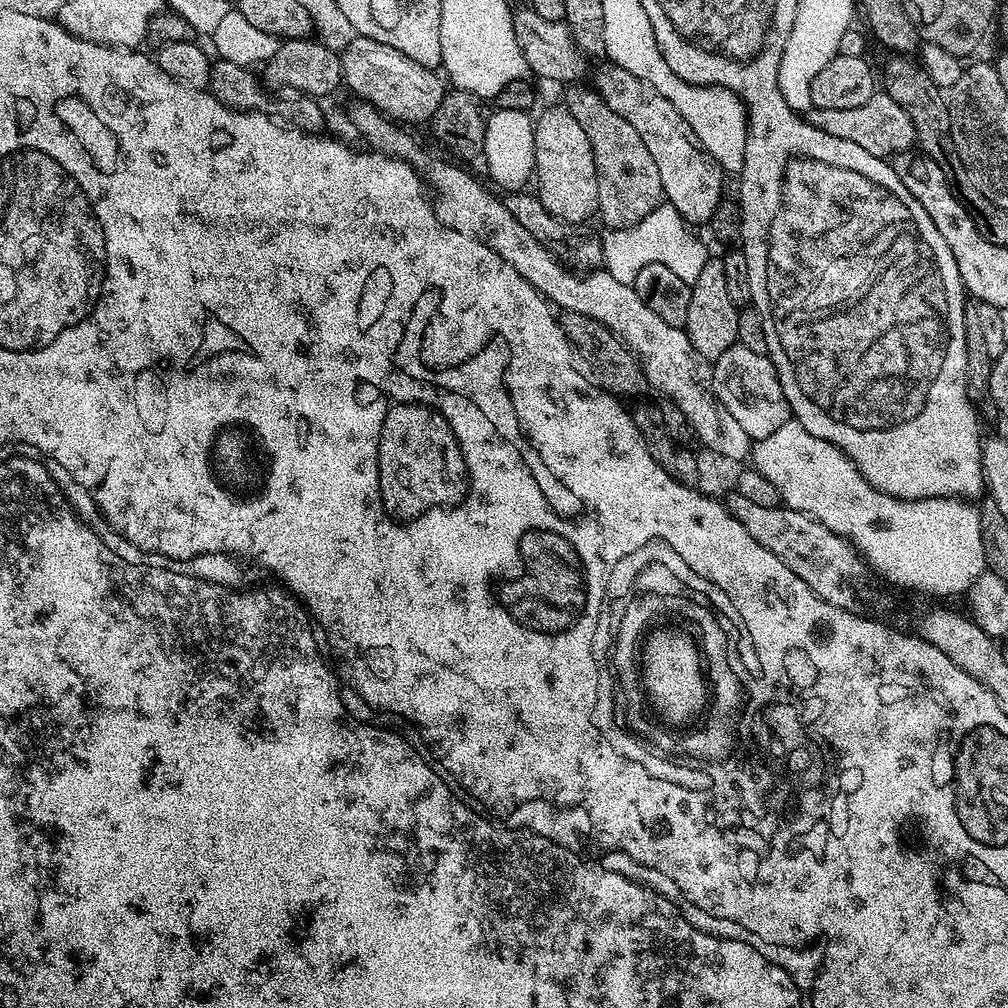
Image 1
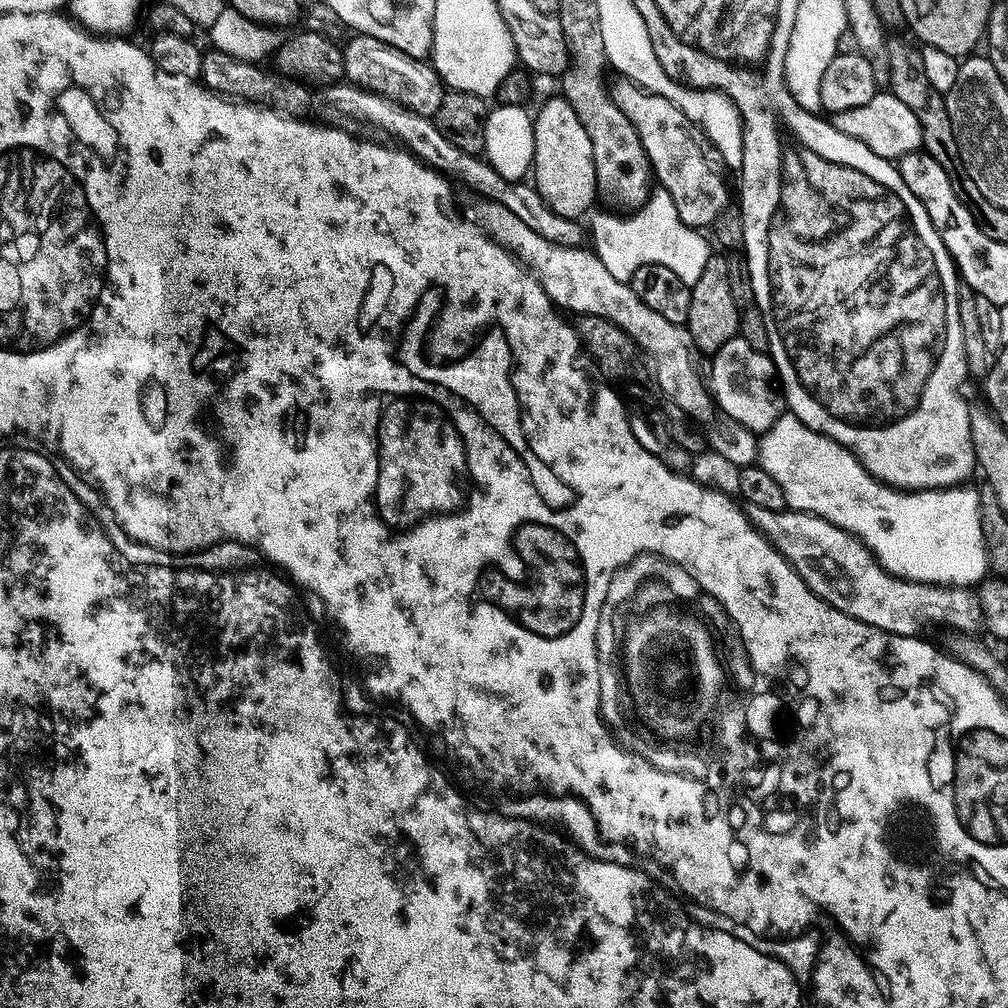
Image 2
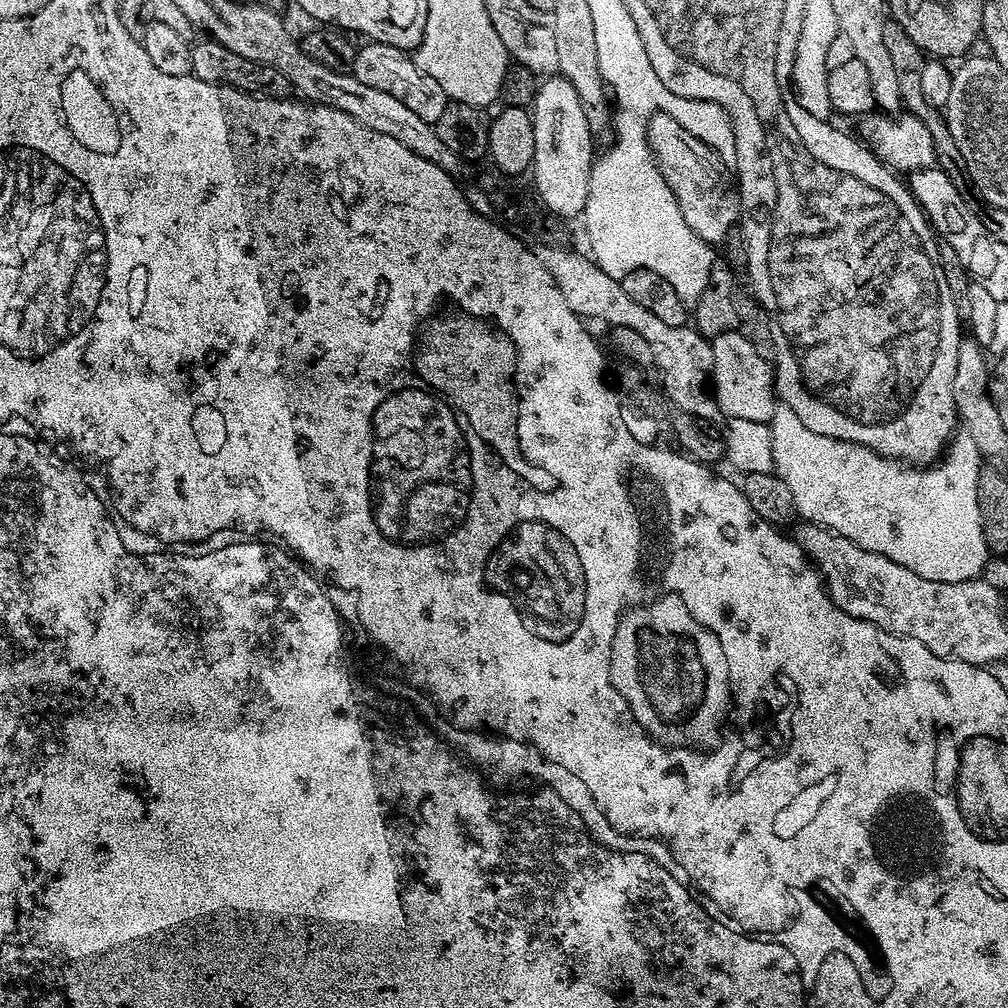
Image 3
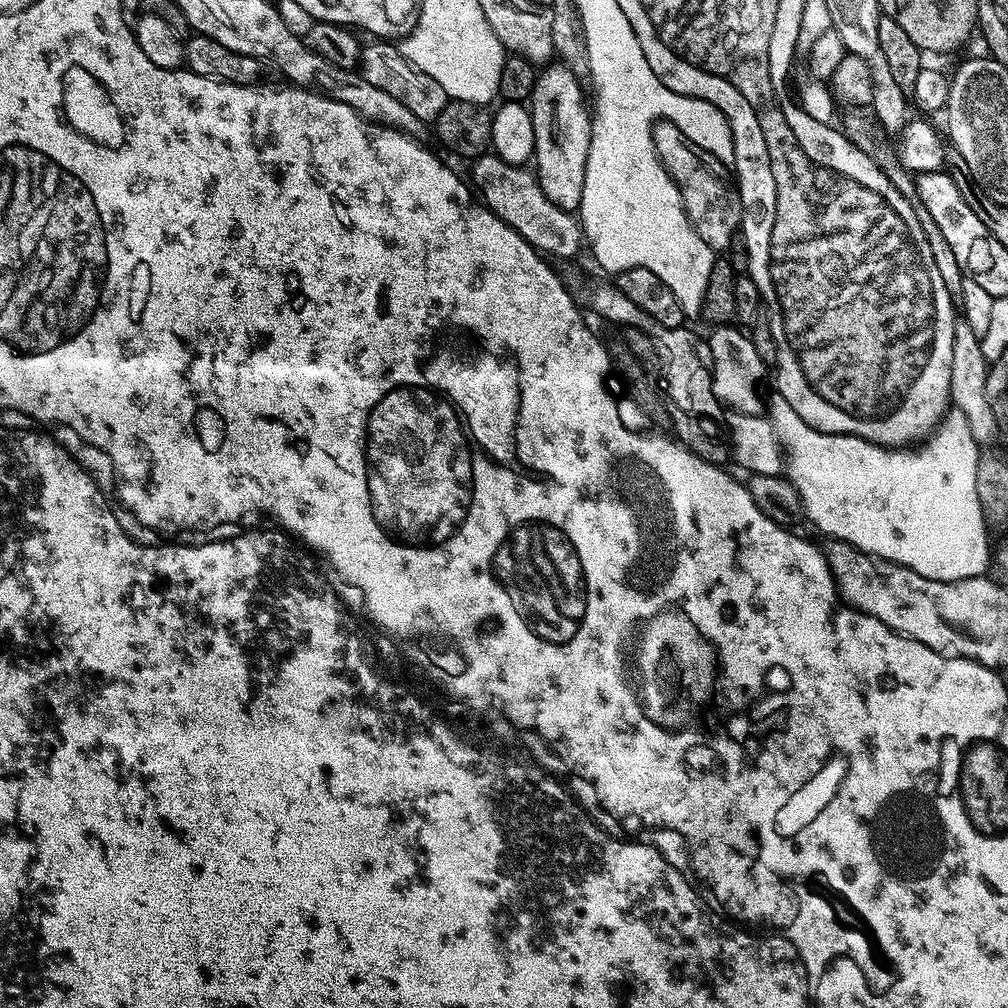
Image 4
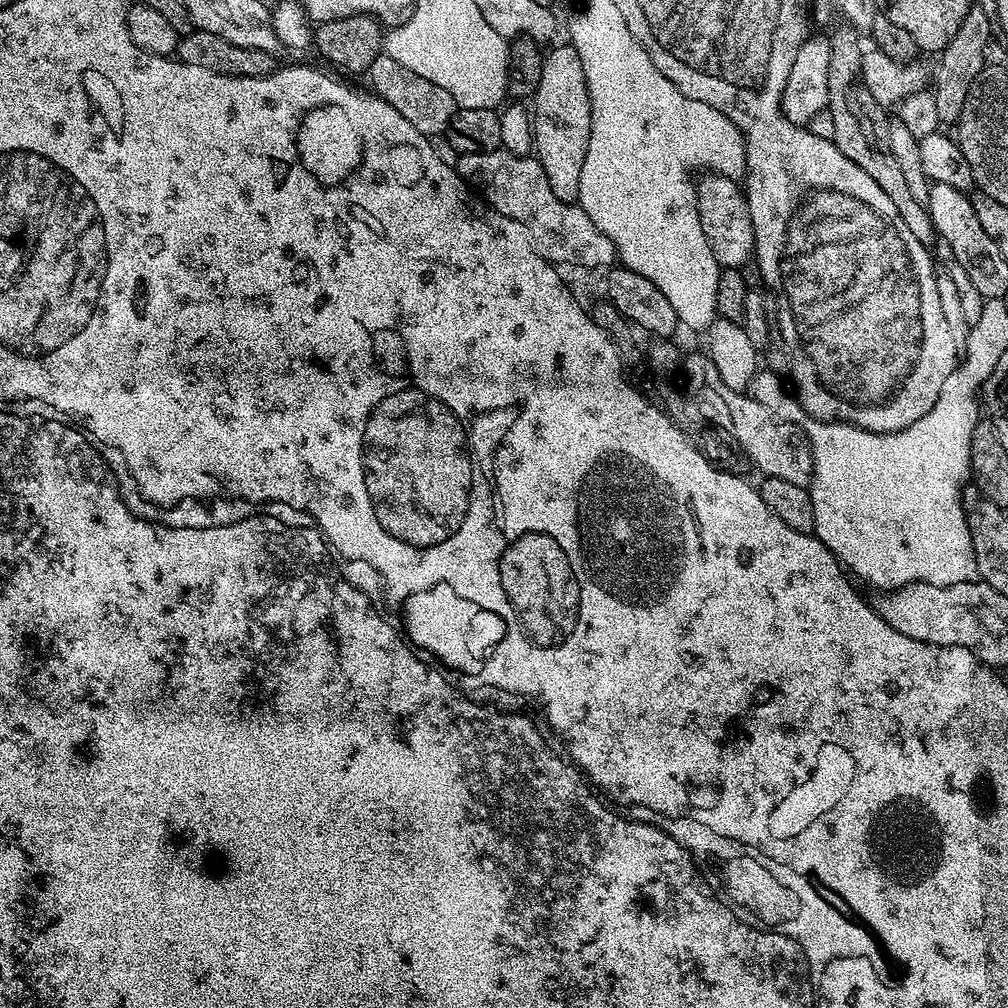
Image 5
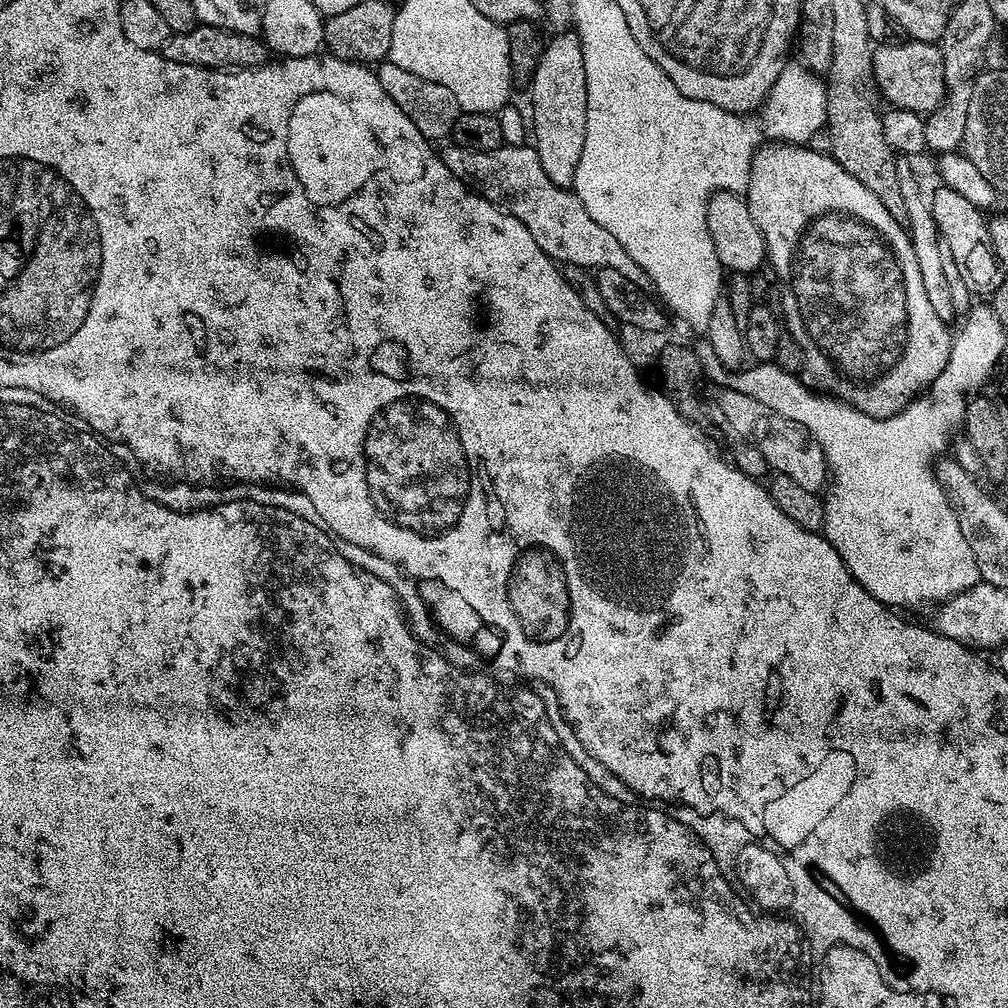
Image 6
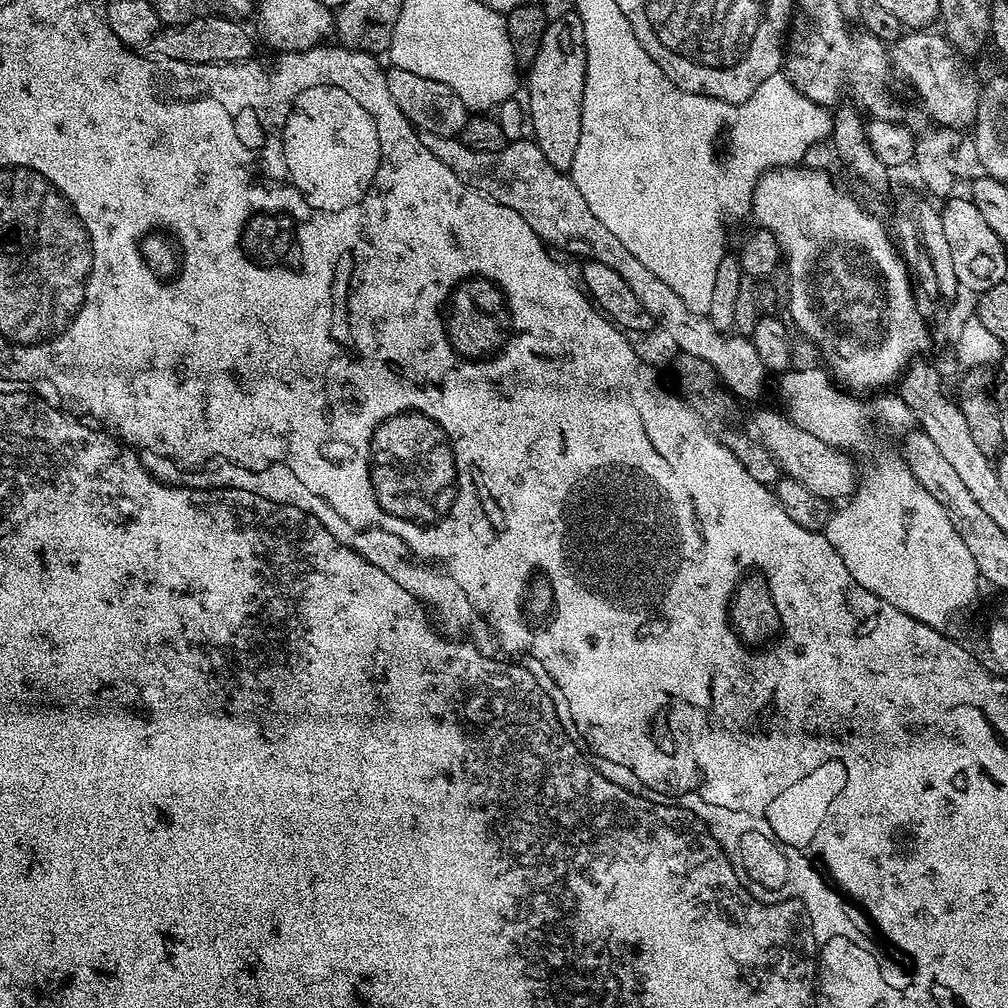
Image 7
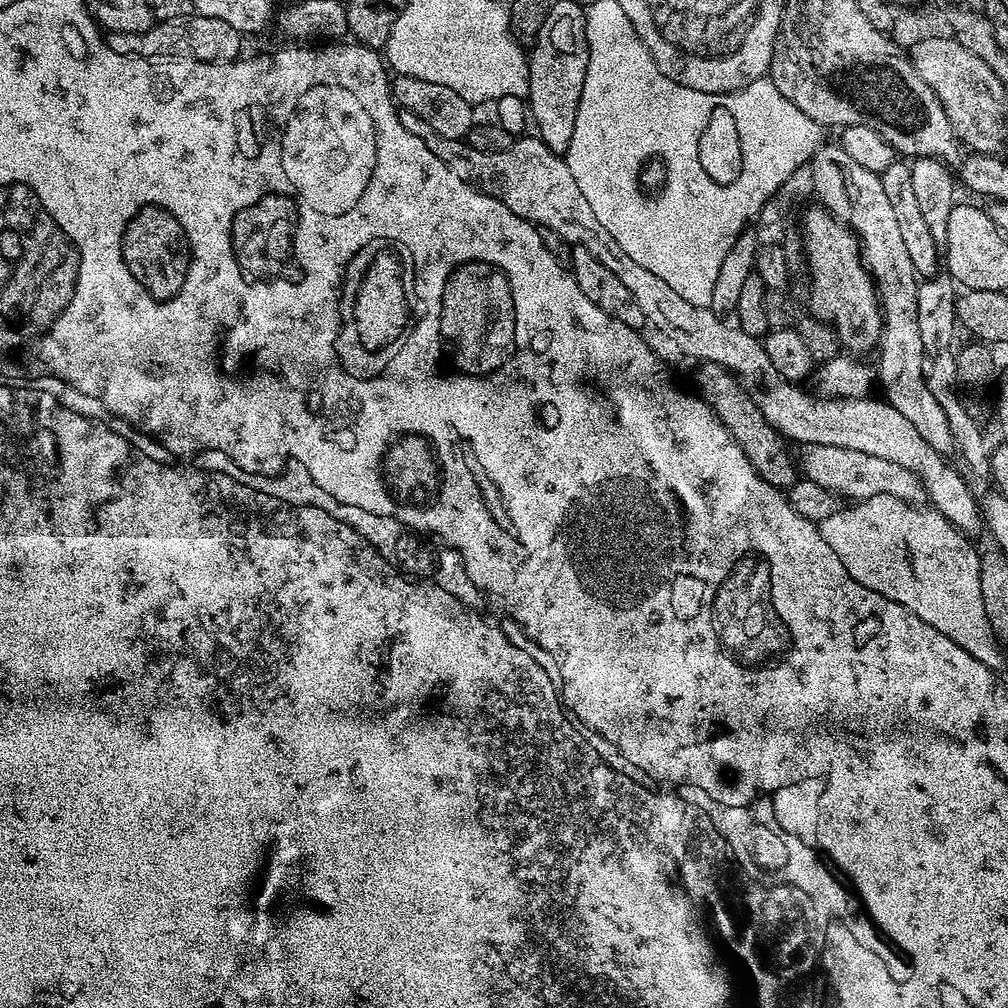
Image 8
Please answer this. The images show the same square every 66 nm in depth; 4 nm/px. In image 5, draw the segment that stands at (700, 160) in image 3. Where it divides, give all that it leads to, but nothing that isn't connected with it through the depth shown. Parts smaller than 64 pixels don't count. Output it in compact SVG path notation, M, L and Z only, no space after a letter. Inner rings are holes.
M704 174L696 184L694 195L702 234L706 234L706 242L710 242L710 250L720 263L721 269L743 269L753 259L756 250L754 226L750 222L750 211L743 187L731 176Z

